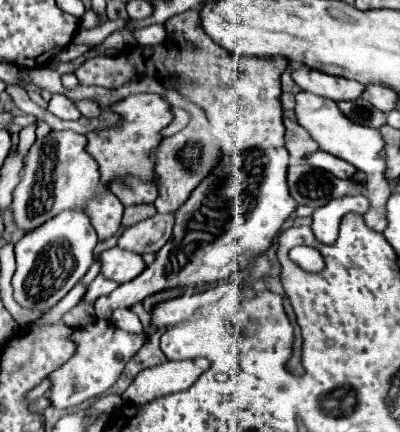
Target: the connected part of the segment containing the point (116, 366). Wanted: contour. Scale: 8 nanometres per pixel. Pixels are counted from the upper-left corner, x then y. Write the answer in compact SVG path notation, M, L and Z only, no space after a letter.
M97 320L83 328L75 328L71 338L77 342L75 356L51 374L53 386L47 396L55 408L69 408L103 394L109 386L115 384L125 364L135 356L141 344L148 340L145 331L138 335L127 334L113 326L109 320Z

